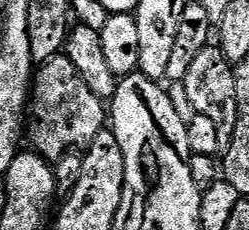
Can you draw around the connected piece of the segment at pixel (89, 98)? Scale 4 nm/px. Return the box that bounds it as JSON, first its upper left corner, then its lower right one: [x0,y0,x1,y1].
[30,55,106,163]

